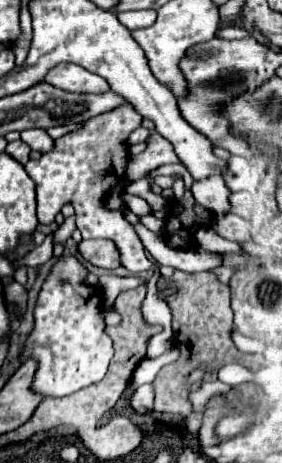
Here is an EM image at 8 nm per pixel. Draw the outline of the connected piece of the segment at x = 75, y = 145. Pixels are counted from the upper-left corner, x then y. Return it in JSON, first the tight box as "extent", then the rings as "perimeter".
{"extent":[26,104,172,328],"perimeter":[[[122,104],[110,112],[98,114],[84,124],[82,130],[66,134],[56,140],[52,152],[42,154],[42,158],[32,160],[26,164],[28,176],[36,182],[36,196],[38,196],[38,220],[42,224],[50,224],[54,216],[66,202],[74,204],[76,210],[76,224],[82,232],[82,238],[108,238],[118,244],[122,252],[122,266],[130,272],[144,272],[153,270],[153,276],[148,280],[147,295],[142,304],[142,316],[148,324],[162,324],[164,328],[172,322],[172,312],[166,302],[160,302],[156,296],[156,284],[161,277],[160,266],[153,264],[144,254],[144,246],[134,232],[132,224],[118,212],[104,208],[104,192],[117,184],[125,174],[130,158],[126,138],[128,134],[138,128],[142,116],[130,108],[130,104]]]}

